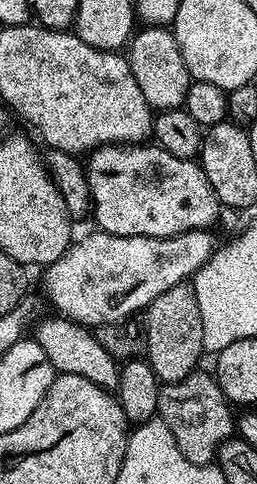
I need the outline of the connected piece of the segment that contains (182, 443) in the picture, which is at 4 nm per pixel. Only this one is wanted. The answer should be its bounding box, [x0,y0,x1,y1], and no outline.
[158,372,234,466]

